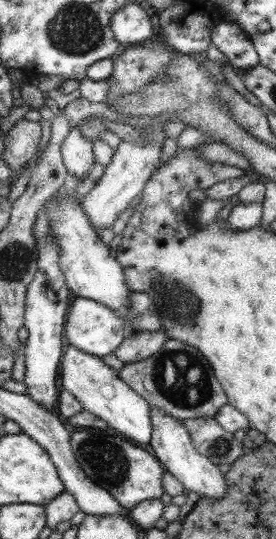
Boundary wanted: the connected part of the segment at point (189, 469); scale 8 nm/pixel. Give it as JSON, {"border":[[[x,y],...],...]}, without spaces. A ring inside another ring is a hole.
{"border":[[[151,408],[150,420],[153,422],[153,434],[150,436],[149,446],[154,455],[162,461],[169,475],[175,477],[189,493],[195,492],[203,499],[221,499],[227,491],[226,477],[208,457],[195,452],[189,432],[186,431],[185,424],[182,424],[183,420],[162,412],[159,408]]]}

